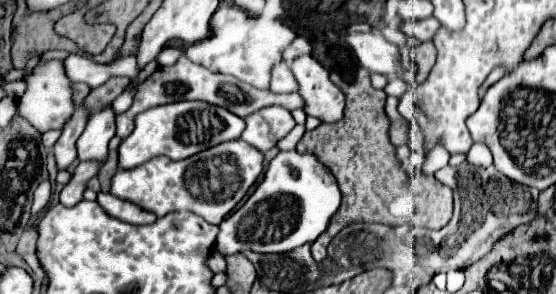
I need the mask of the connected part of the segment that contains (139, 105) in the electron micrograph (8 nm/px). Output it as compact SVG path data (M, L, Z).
M182 54L174 66L160 66L146 80L142 80L138 84L132 106L126 112L122 112L122 114L116 116L116 136L126 138L134 130L134 116L136 114L140 114L140 112L144 112L144 110L148 110L152 106L180 102L180 100L204 100L204 102L210 102L214 106L222 106L222 108L230 110L232 114L236 114L240 118L246 118L252 112L256 112L256 110L260 110L264 106L272 106L272 104L284 106L288 110L300 108L300 96L296 92L276 94L276 92L272 92L268 88L266 90L254 88L254 86L250 86L246 82L240 82L238 78L210 72L208 68L204 68L204 66L188 60L186 54Z

